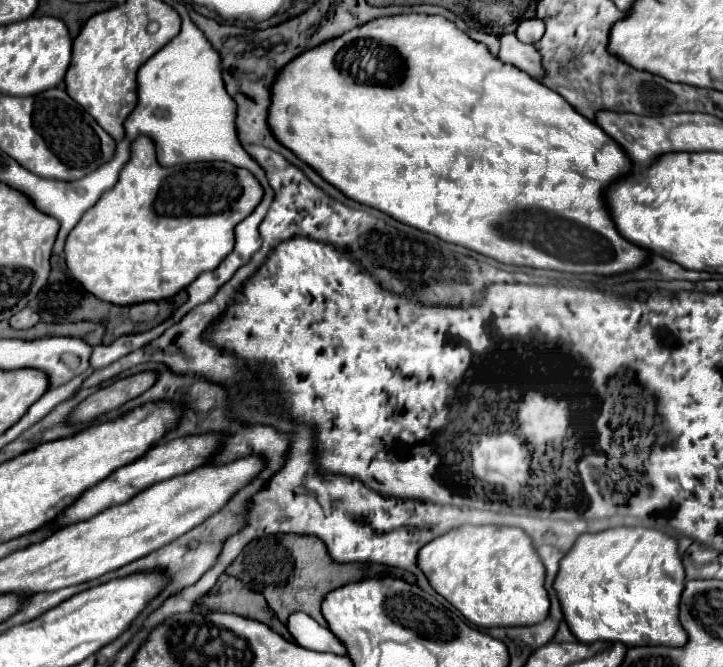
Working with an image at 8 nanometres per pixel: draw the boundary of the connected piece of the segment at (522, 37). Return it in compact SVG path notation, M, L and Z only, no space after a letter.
M540 18L532 20L522 20L522 24L516 28L516 38L526 44L534 44L542 38L544 34L544 22Z

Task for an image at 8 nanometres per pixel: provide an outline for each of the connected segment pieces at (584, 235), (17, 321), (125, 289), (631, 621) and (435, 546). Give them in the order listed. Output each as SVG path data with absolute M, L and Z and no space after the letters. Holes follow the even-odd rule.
M400 14L376 18L360 28L348 30L336 40L328 40L328 44L318 44L316 48L302 52L296 56L296 60L292 60L292 64L288 64L288 68L284 68L284 72L280 72L280 76L276 76L276 84L272 84L272 108L268 108L268 124L272 124L272 132L276 132L276 140L280 140L284 148L294 152L310 168L316 168L324 180L328 180L334 188L340 188L350 200L372 206L402 224L420 228L444 242L464 246L502 264L578 274L614 274L638 268L648 258L646 250L630 244L618 234L604 204L604 188L608 188L608 184L612 184L616 178L626 176L632 168L632 162L624 150L592 120L576 114L576 110L572 110L572 106L560 94L536 82L516 66L500 62L484 44L468 38L444 16Z
M24 308L22 312L18 312L16 316L10 318L10 326L16 328L16 330L22 330L22 328L32 328L36 322L38 322L38 314L30 308Z
M138 136L130 144L130 160L120 170L116 186L104 192L68 234L64 244L68 274L98 300L118 306L170 298L202 272L216 268L232 252L234 226L242 222L260 200L262 186L248 170L228 162L194 162L166 170L156 162L154 142L148 136ZM156 232L160 232L160 244L156 242Z
M618 526L578 536L574 546L560 560L554 590L570 632L584 644L606 640L622 642L624 646L684 646L688 640L678 622L678 602L684 590L684 566L678 558L676 540L660 530L644 526Z
M462 524L424 544L416 560L430 586L480 628L538 624L548 616L544 566L522 528Z

